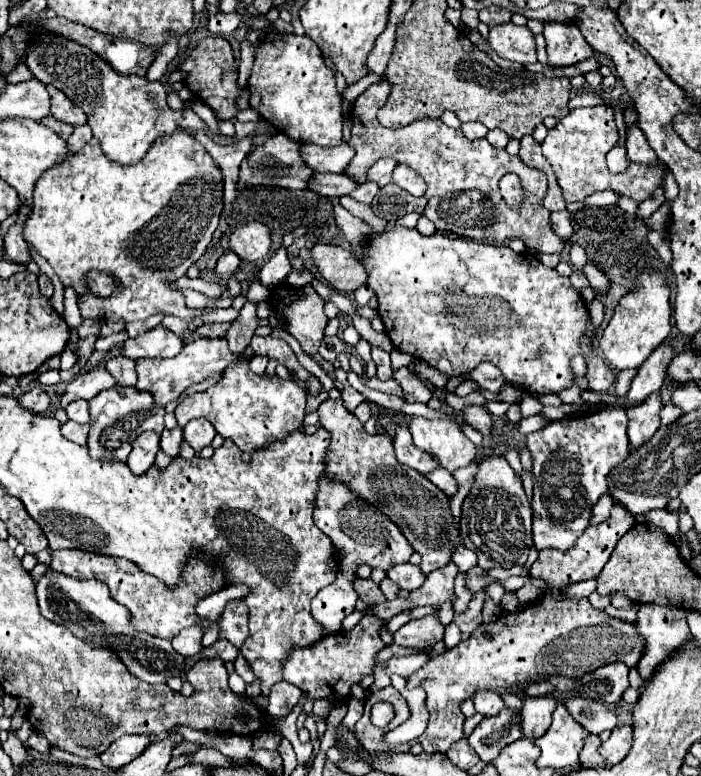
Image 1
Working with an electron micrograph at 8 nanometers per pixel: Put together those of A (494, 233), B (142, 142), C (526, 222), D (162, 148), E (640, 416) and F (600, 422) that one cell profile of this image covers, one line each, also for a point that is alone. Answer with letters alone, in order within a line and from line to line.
A C
B
D
E
F

